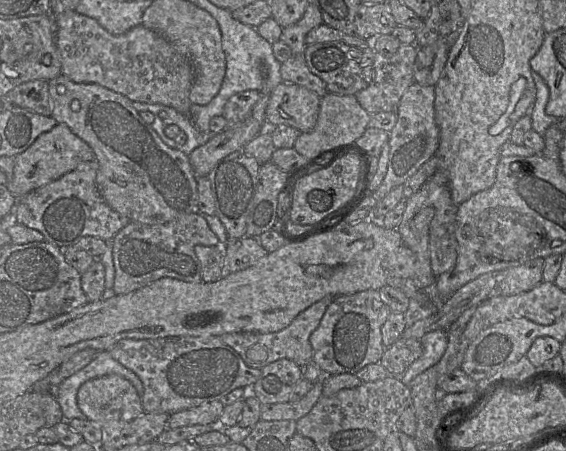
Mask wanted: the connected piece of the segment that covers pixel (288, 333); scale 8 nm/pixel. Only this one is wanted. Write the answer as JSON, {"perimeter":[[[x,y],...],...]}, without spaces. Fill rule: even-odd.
{"perimeter":[[[325,296],[304,311],[300,312],[293,321],[284,329],[272,333],[237,332],[226,333],[220,340],[232,347],[252,368],[261,370],[264,366],[278,359],[286,358],[299,366],[305,366],[312,361],[313,349],[309,341],[311,333],[318,327],[327,307],[336,296]]]}

